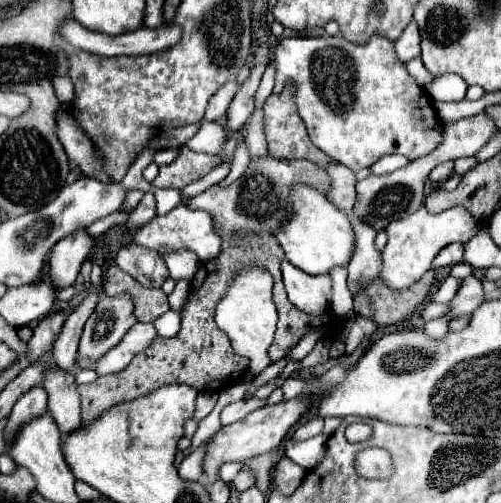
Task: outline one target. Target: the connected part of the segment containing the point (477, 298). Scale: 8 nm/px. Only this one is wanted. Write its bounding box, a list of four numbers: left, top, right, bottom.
[451,276,485,316]

